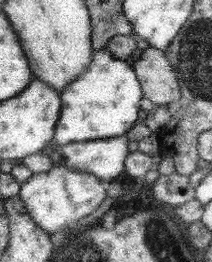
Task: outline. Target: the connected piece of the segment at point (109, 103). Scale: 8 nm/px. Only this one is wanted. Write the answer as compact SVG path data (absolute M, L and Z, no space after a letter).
M107 49L95 50L89 69L61 95L63 109L52 145L42 154L48 159L58 146L124 136L138 122L143 88L132 60L118 60Z

